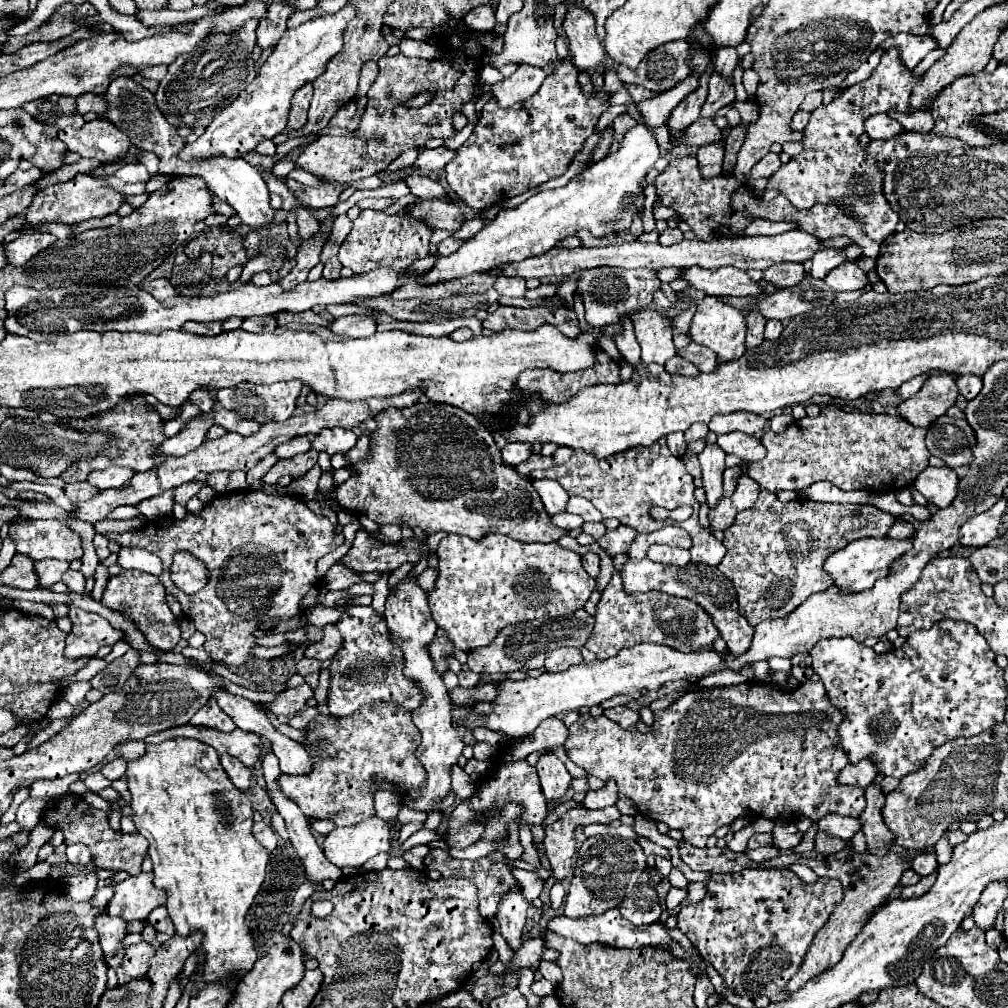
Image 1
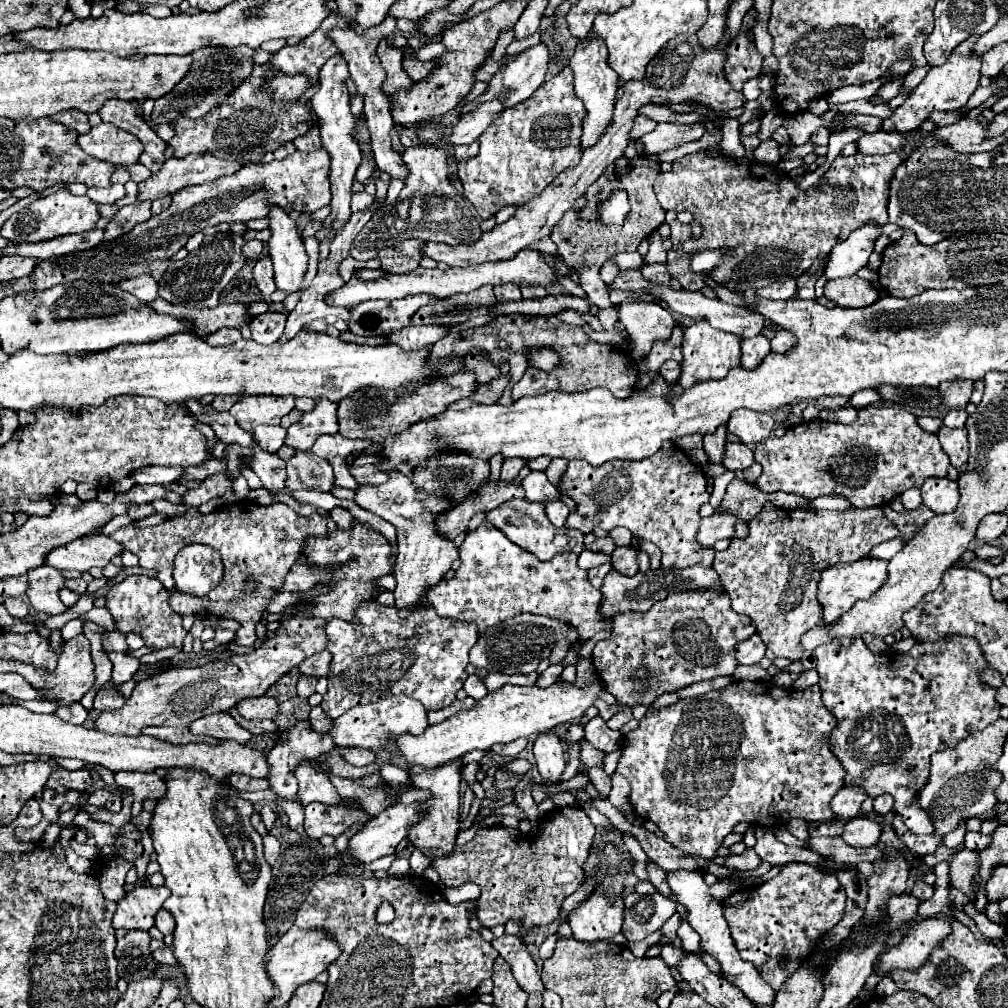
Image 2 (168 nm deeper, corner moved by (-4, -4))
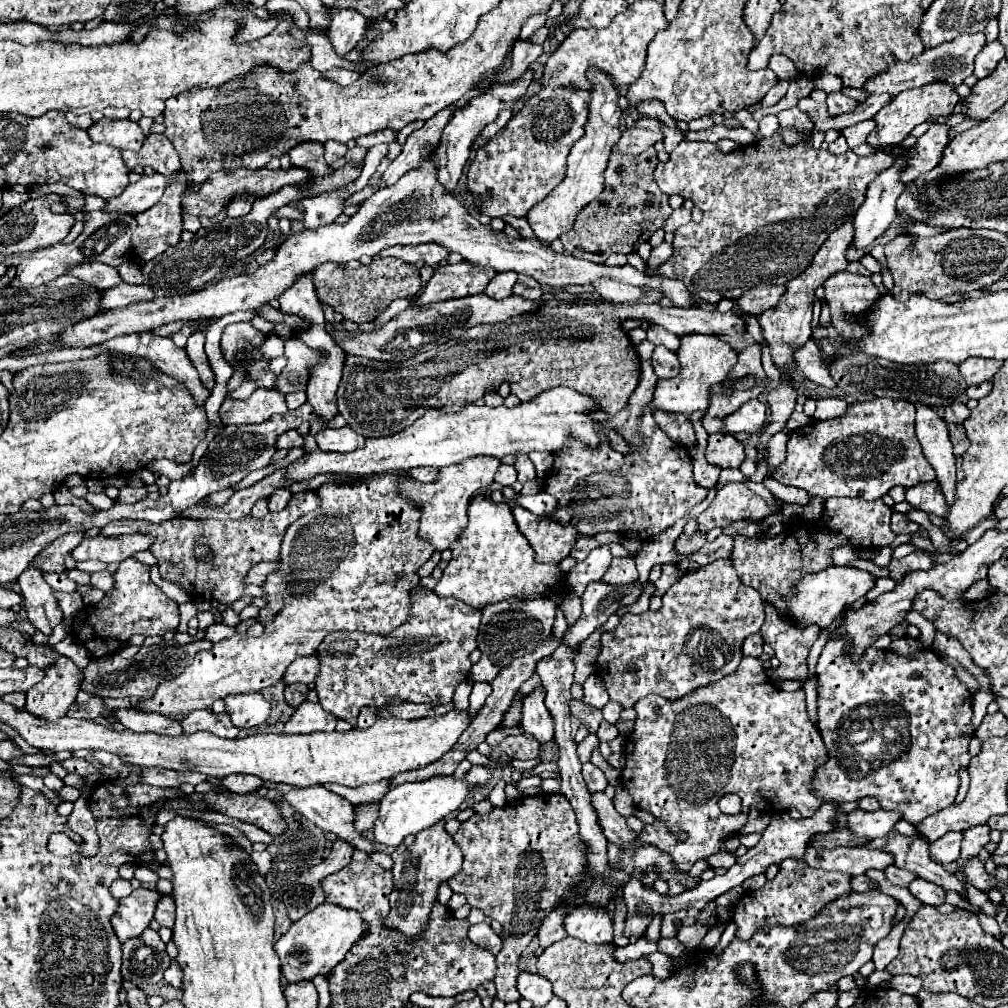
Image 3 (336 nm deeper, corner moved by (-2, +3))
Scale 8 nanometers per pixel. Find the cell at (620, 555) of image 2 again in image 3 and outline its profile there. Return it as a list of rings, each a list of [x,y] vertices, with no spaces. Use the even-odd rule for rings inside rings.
[[[614,557],[606,575],[602,577],[602,581],[614,583],[614,585],[628,585],[636,579],[638,579],[638,571],[632,557]]]

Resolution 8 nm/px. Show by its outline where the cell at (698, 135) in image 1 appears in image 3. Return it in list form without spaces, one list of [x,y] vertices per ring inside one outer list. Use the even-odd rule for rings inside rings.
[[[640,117],[632,129],[626,129],[620,137],[620,141],[614,145],[614,151],[618,153],[630,153],[640,155],[648,147],[654,147],[658,141],[664,139],[662,123],[654,119]]]

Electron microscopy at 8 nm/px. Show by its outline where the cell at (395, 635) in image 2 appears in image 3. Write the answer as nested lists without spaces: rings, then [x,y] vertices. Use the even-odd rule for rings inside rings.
[[[420,585],[410,591],[410,605],[412,609],[408,621],[404,621],[402,627],[396,627],[388,635],[374,635],[362,631],[332,631],[324,637],[318,647],[320,675],[316,681],[318,703],[324,711],[346,721],[354,721],[362,705],[380,707],[396,695],[410,703],[442,705],[452,701],[456,685],[470,675],[472,663],[468,655],[476,649],[480,611],[466,603],[458,603],[458,599],[438,599],[430,589]]]

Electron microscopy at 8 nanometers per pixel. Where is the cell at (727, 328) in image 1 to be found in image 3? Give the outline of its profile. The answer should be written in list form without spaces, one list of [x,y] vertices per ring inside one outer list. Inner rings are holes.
[[[688,333],[680,337],[680,349],[676,351],[680,361],[680,373],[674,379],[660,379],[654,391],[654,399],[650,403],[652,409],[664,409],[668,413],[684,413],[690,415],[694,411],[704,411],[708,403],[708,391],[714,383],[720,383],[728,377],[730,367],[736,363],[738,351],[732,349],[730,343],[722,341],[716,335]]]

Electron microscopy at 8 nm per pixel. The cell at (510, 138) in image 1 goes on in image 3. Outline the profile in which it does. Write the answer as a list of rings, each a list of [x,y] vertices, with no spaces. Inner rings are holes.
[[[542,87],[536,95],[524,101],[522,109],[506,123],[506,127],[490,139],[484,147],[476,149],[476,157],[470,161],[466,179],[468,191],[480,199],[480,211],[488,217],[526,217],[530,207],[540,203],[562,179],[566,173],[566,157],[572,145],[584,135],[586,123],[586,91],[572,87]]]

